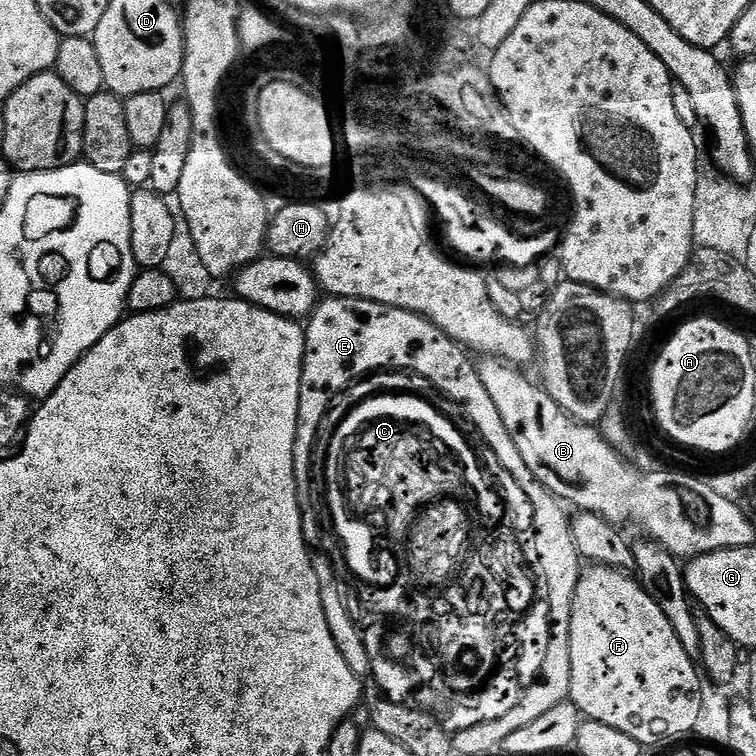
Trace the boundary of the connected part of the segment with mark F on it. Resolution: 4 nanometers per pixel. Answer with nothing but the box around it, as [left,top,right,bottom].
[568,564,705,746]

